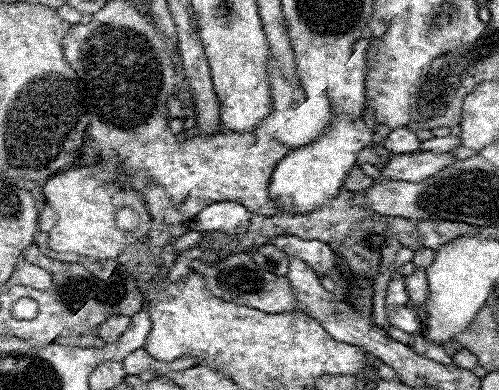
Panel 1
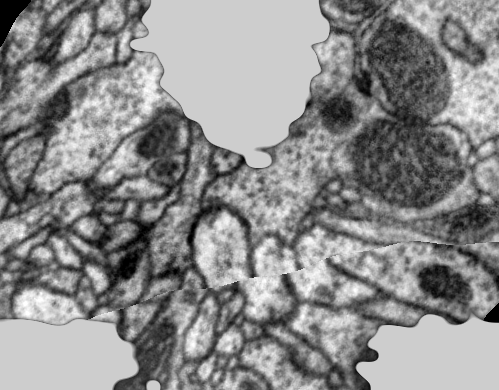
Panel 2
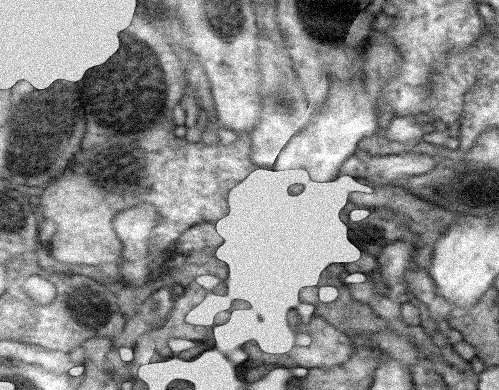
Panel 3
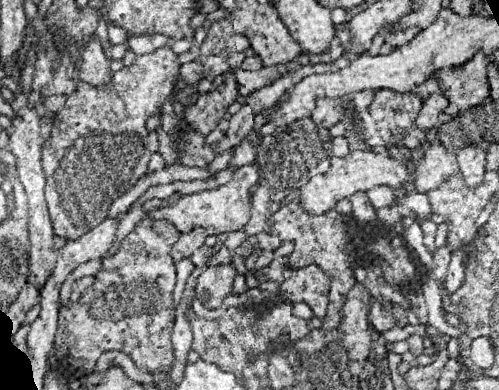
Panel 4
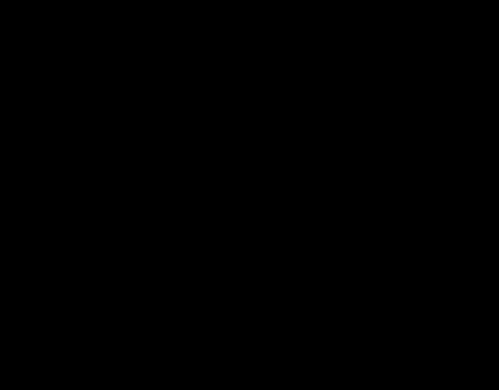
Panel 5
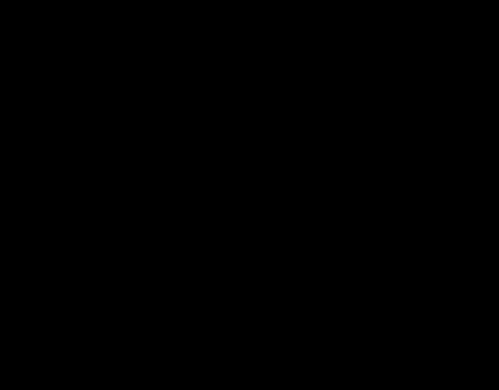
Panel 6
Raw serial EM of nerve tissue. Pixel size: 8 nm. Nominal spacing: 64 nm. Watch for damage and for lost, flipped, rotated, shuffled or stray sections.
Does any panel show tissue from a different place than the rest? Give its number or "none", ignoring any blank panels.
4

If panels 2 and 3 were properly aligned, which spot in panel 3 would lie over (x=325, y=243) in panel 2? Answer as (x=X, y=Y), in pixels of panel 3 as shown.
(x=232, y=110)

